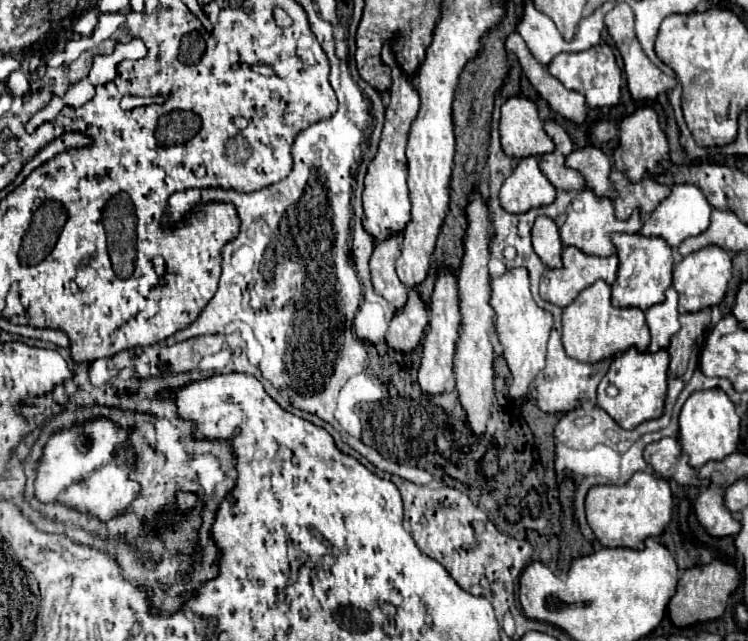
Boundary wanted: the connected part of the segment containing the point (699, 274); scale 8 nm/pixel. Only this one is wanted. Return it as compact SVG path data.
M710 245L706 249L700 249L698 253L684 257L680 263L674 265L674 281L672 281L674 289L680 295L680 313L694 313L704 307L718 305L726 293L730 279L732 279L730 255L718 245Z

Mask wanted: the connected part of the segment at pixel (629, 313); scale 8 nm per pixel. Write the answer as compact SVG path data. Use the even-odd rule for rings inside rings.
M596 281L586 287L570 305L562 309L562 347L568 357L582 363L596 363L612 359L630 347L646 351L650 343L650 329L646 329L644 311L622 309L610 303L610 285Z

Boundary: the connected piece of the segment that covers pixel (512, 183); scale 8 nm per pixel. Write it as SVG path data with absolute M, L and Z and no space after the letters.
M536 157L522 159L500 189L500 205L508 213L526 213L532 207L552 203L554 197L556 189L542 175Z

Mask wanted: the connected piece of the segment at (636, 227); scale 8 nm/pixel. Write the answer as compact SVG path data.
M582 189L582 193L578 193L572 203L568 205L568 219L566 223L560 227L560 237L564 245L574 245L578 249L582 249L584 253L590 255L598 255L598 257L608 257L616 253L616 247L610 241L610 235L620 231L620 233L638 233L642 227L640 221L640 211L636 209L630 219L620 221L614 215L614 205L608 197L596 197L596 193L592 189Z

